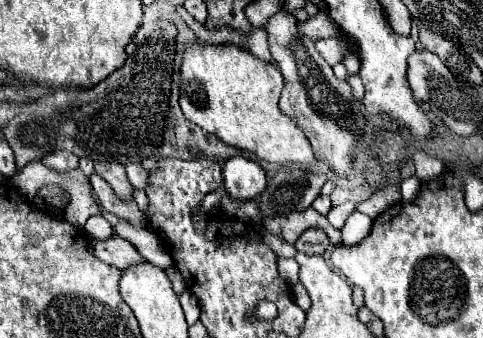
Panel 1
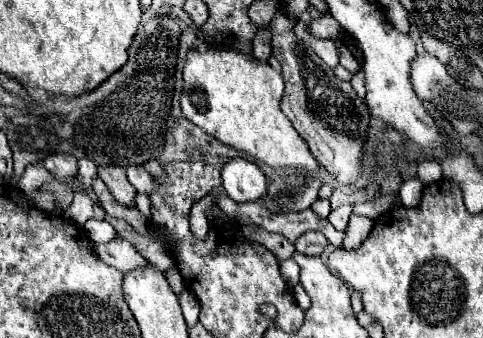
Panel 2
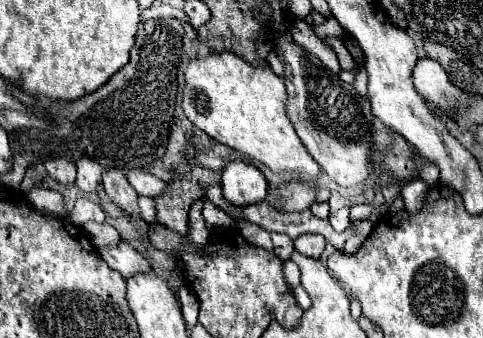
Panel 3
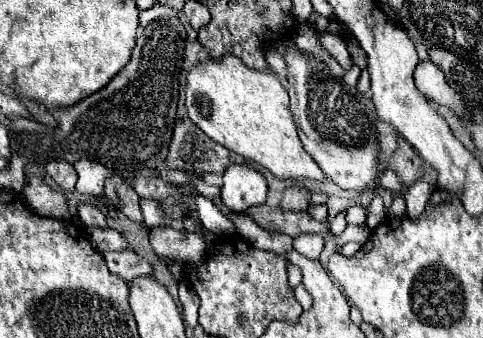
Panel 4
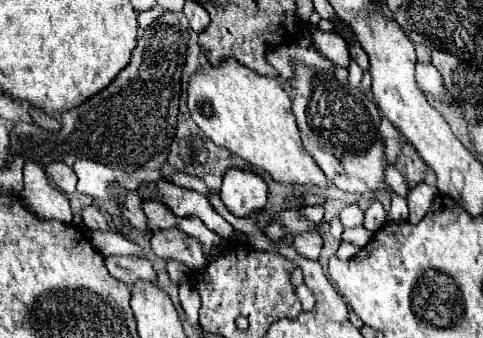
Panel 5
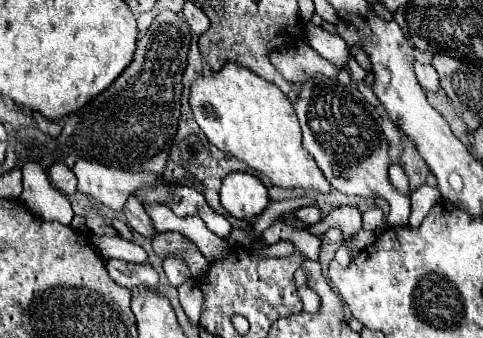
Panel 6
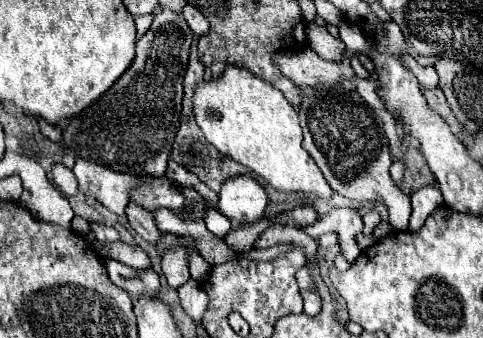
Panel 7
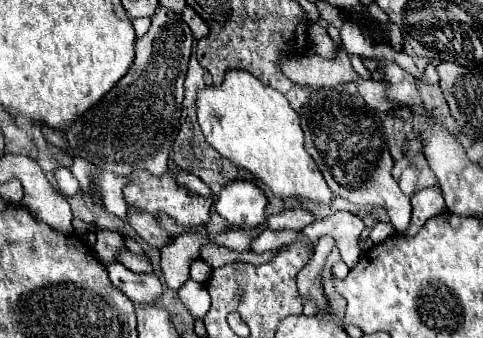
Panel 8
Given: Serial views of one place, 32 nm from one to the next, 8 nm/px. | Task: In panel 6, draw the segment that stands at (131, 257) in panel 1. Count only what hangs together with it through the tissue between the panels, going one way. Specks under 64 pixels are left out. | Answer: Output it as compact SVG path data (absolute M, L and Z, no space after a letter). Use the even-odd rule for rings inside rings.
M106 260L106 268L108 274L112 276L112 280L116 280L116 284L128 288L130 292L136 292L136 288L146 286L148 290L156 290L158 288L158 272L150 266L150 264L128 264L124 260Z

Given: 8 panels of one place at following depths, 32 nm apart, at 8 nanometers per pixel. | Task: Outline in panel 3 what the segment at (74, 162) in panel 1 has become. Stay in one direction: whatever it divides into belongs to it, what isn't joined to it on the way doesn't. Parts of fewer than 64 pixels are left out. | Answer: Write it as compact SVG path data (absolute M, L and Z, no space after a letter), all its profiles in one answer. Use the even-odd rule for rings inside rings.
M52 158L48 162L44 162L46 172L62 186L74 186L76 182L77 169L72 160L68 158Z

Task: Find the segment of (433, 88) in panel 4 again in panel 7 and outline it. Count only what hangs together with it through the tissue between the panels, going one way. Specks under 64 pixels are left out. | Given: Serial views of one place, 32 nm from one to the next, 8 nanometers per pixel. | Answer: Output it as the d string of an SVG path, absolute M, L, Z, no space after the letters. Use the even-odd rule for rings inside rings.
M414 62L414 76L418 78L418 82L424 82L426 86L438 84L438 74L436 74L436 70L434 70L432 65L422 67Z

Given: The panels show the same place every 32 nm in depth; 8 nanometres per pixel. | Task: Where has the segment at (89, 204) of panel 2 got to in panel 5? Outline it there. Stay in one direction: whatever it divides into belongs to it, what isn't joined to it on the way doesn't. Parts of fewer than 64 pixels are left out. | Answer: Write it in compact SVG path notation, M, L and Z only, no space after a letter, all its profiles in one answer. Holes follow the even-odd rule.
M88 206L88 208L82 212L82 218L84 218L84 226L90 228L90 230L100 230L100 232L108 232L108 230L110 230L106 218L98 212L96 206Z

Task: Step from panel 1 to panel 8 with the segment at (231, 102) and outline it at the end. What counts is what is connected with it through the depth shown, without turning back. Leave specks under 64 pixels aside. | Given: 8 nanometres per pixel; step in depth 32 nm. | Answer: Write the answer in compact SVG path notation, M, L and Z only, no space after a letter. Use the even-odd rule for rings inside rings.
M230 70L222 86L208 86L198 94L198 124L206 142L232 164L254 174L278 198L300 198L316 204L330 204L332 192L304 148L300 116L278 90L264 86L242 70Z

